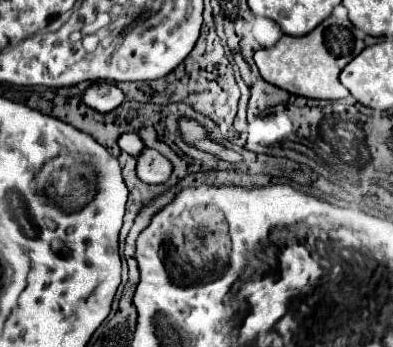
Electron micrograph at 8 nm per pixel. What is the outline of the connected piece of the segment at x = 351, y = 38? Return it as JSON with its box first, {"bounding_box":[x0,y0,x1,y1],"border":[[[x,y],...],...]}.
{"bounding_box":[254,16,364,100],"border":[[[328,16],[322,24],[318,24],[306,36],[284,34],[274,46],[258,50],[254,54],[254,62],[260,70],[260,76],[282,90],[288,90],[292,94],[306,96],[306,98],[338,100],[350,94],[340,84],[338,74],[362,50],[364,50],[364,32],[354,28],[350,20]]]}

